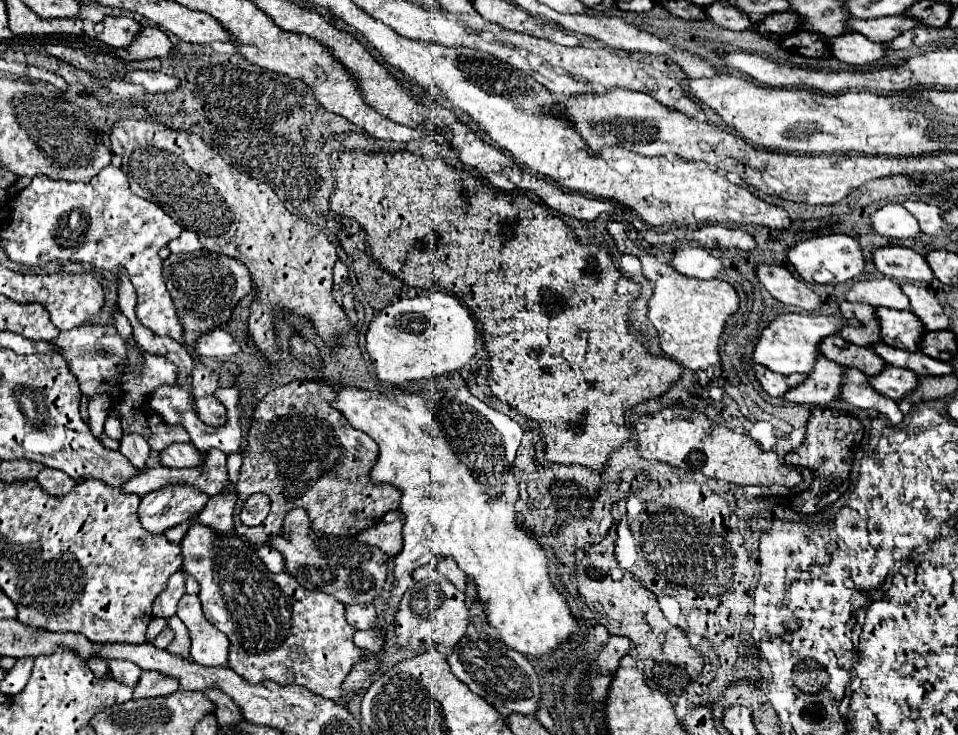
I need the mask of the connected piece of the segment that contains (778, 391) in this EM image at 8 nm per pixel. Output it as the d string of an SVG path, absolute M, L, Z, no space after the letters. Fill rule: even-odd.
M756 364L754 370L756 370L756 378L760 380L762 388L764 388L770 396L782 396L782 394L786 394L786 390L792 390L794 386L802 384L804 378L806 378L806 374L790 374L790 376L776 374L776 372L760 366L760 364Z

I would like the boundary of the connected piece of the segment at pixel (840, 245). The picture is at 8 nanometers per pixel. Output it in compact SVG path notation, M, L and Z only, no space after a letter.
M822 236L822 238L810 238L810 240L804 240L804 242L798 242L794 248L790 248L788 252L788 258L790 262L794 264L796 272L808 282L808 284L814 284L814 272L820 270L820 268L826 268L834 274L834 280L832 284L844 284L848 280L854 280L856 276L860 276L864 272L864 266L866 266L866 260L864 260L864 254L862 254L862 246L858 240L850 238L850 236Z

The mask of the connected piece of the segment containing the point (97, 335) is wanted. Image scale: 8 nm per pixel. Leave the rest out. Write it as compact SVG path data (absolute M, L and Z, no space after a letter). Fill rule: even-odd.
M92 324L78 326L72 330L60 332L60 336L56 340L52 340L52 344L64 352L68 368L78 378L80 390L84 396L90 398L98 392L108 392L110 396L114 396L114 400L116 400L114 410L120 412L120 416L122 416L124 432L142 434L154 452L160 452L174 442L190 442L190 436L184 428L166 424L162 420L162 416L158 416L148 406L148 396L154 392L154 388L158 388L160 384L176 384L178 370L170 360L142 350L144 368L126 366L126 346L114 326L92 326ZM100 348L106 350L110 356L108 358L100 356Z

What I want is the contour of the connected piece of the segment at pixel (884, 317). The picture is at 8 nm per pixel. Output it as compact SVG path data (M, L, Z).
M878 308L876 316L882 326L882 342L908 352L920 350L920 342L926 330L922 330L922 322L918 322L918 318L914 318L910 310L900 312L890 308Z

